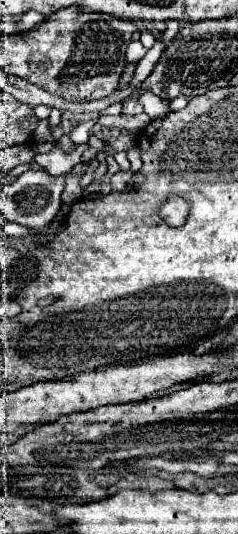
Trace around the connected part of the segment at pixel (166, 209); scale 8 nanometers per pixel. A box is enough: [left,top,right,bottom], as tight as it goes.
[158,196,190,226]

